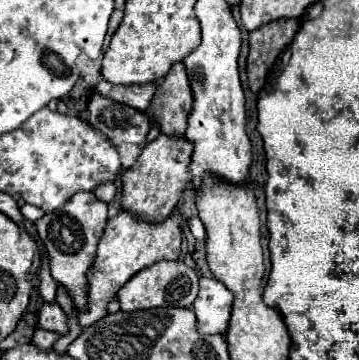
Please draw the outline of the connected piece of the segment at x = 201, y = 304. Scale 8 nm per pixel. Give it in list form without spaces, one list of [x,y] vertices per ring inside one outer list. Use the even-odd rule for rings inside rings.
[[[200,278],[200,292],[192,304],[198,332],[224,336],[230,322],[232,300],[232,292],[220,280]]]

